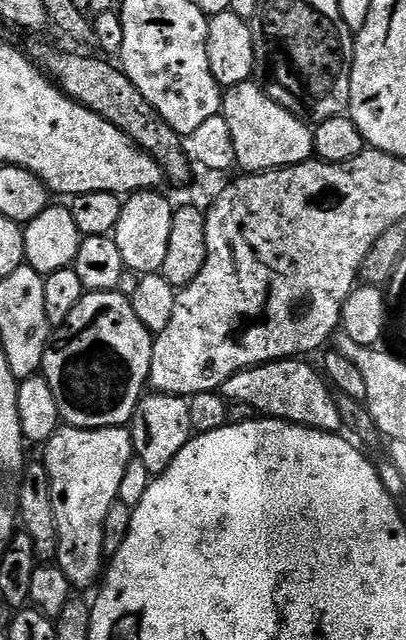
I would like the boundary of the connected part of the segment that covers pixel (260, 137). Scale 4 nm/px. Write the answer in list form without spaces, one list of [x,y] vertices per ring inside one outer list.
[[[253,80],[239,85],[229,86],[222,99],[222,112],[228,128],[232,133],[232,143],[235,144],[235,159],[247,174],[264,173],[267,169],[287,169],[290,165],[300,165],[303,161],[311,160],[314,152],[314,134],[311,126],[301,121],[297,115],[290,113],[280,103],[276,103],[265,93],[261,85]]]

